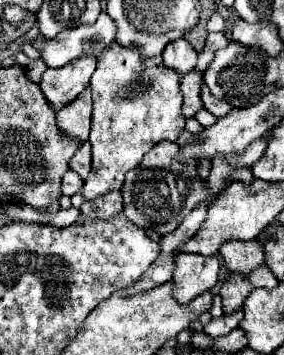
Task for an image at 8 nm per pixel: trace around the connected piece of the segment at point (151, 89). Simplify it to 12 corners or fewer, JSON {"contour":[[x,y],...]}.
{"contour":[[104,48],[90,80],[84,200],[122,190],[186,126],[160,56]]}

